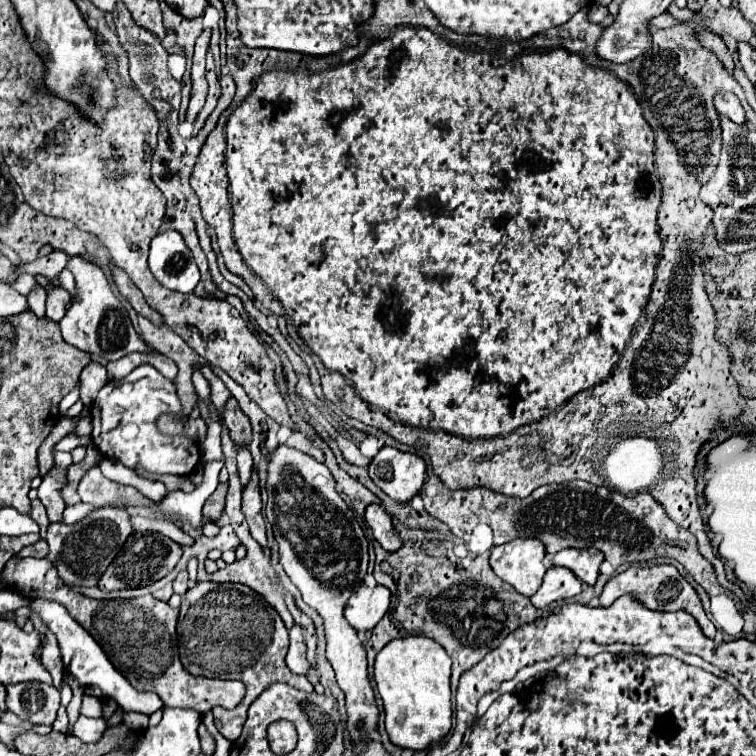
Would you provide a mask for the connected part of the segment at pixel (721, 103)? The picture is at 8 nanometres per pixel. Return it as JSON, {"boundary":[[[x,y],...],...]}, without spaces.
{"boundary":[[[720,92],[720,94],[716,94],[714,106],[716,106],[716,110],[720,114],[728,116],[736,124],[744,124],[744,120],[746,120],[744,118],[744,108],[742,108],[742,104],[740,104],[740,100],[738,100],[736,94],[732,94],[732,92]]]}

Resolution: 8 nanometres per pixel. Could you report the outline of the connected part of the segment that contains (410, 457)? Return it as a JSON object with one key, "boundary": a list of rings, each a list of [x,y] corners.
{"boundary":[[[384,446],[368,466],[374,484],[396,502],[410,502],[426,482],[426,462],[410,452]]]}

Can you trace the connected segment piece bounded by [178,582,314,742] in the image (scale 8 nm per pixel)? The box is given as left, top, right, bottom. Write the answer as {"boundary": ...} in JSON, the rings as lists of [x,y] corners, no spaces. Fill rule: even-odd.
{"boundary":[[[198,582],[182,596],[178,618],[178,652],[182,666],[194,676],[234,678],[246,684],[246,696],[234,710],[224,710],[220,706],[212,710],[218,732],[232,742],[242,734],[248,706],[268,686],[284,682],[304,692],[314,690],[306,676],[296,676],[288,670],[288,666],[284,666],[284,654],[288,652],[288,630],[280,614],[276,614],[276,610],[272,610],[260,594],[244,584]]]}

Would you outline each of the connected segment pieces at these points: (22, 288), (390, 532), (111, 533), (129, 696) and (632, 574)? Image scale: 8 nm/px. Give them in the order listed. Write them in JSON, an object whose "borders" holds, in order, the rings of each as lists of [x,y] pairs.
{"borders":[[[[27,273],[20,274],[12,283],[12,287],[24,297],[27,297],[36,285],[37,281],[35,280],[35,277]]],[[[374,504],[374,506],[368,506],[366,508],[366,514],[364,514],[368,526],[372,528],[374,532],[374,538],[382,544],[384,550],[398,550],[402,544],[396,544],[396,532],[394,532],[394,524],[392,524],[392,518],[390,514],[382,508],[382,504]]],[[[98,508],[90,512],[82,522],[66,526],[66,524],[50,524],[48,526],[48,560],[58,570],[60,580],[70,586],[98,586],[98,578],[102,578],[104,570],[112,564],[116,554],[120,552],[126,538],[132,534],[130,516],[124,508]]],[[[32,600],[28,604],[28,608],[48,626],[48,630],[58,638],[58,646],[62,652],[62,662],[64,662],[64,670],[68,674],[72,674],[76,678],[76,682],[86,688],[86,686],[96,686],[102,690],[104,696],[114,698],[126,712],[140,712],[148,716],[164,707],[163,702],[157,694],[152,692],[136,692],[136,688],[122,678],[122,674],[112,666],[112,662],[106,658],[104,650],[100,648],[100,644],[96,644],[96,640],[68,614],[68,610],[58,604],[58,602],[50,602],[50,600]]],[[[630,564],[624,572],[612,576],[606,586],[604,586],[604,592],[600,594],[600,606],[610,606],[616,598],[620,598],[622,594],[628,594],[628,592],[634,592],[642,602],[644,606],[648,606],[650,610],[662,610],[662,612],[676,612],[676,610],[686,610],[688,614],[692,614],[702,632],[708,636],[708,638],[714,638],[716,634],[716,626],[706,618],[704,614],[704,608],[702,608],[702,602],[698,598],[698,592],[694,590],[694,586],[688,584],[688,580],[672,566],[672,564],[650,564],[650,566],[640,566],[640,564]]]]}

